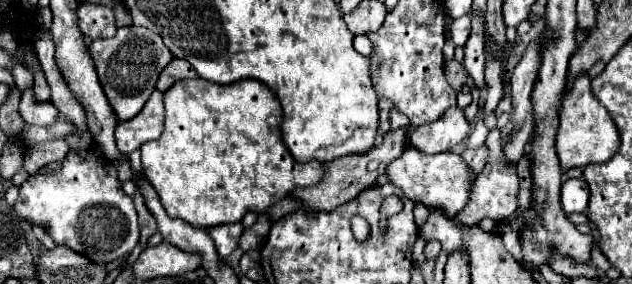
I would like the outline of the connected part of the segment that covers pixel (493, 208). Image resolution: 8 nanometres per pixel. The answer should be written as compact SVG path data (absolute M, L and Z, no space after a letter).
M491 128L489 130L485 146L489 150L487 164L485 164L483 172L477 176L477 180L473 184L471 198L469 198L467 206L461 210L461 214L457 214L459 222L463 222L463 224L479 224L483 218L491 218L493 222L501 222L507 216L511 216L517 210L517 206L519 206L517 204L517 192L519 192L517 164L513 164L513 162L509 162L505 158L505 152L503 152L503 146L501 146L501 130L499 128Z

